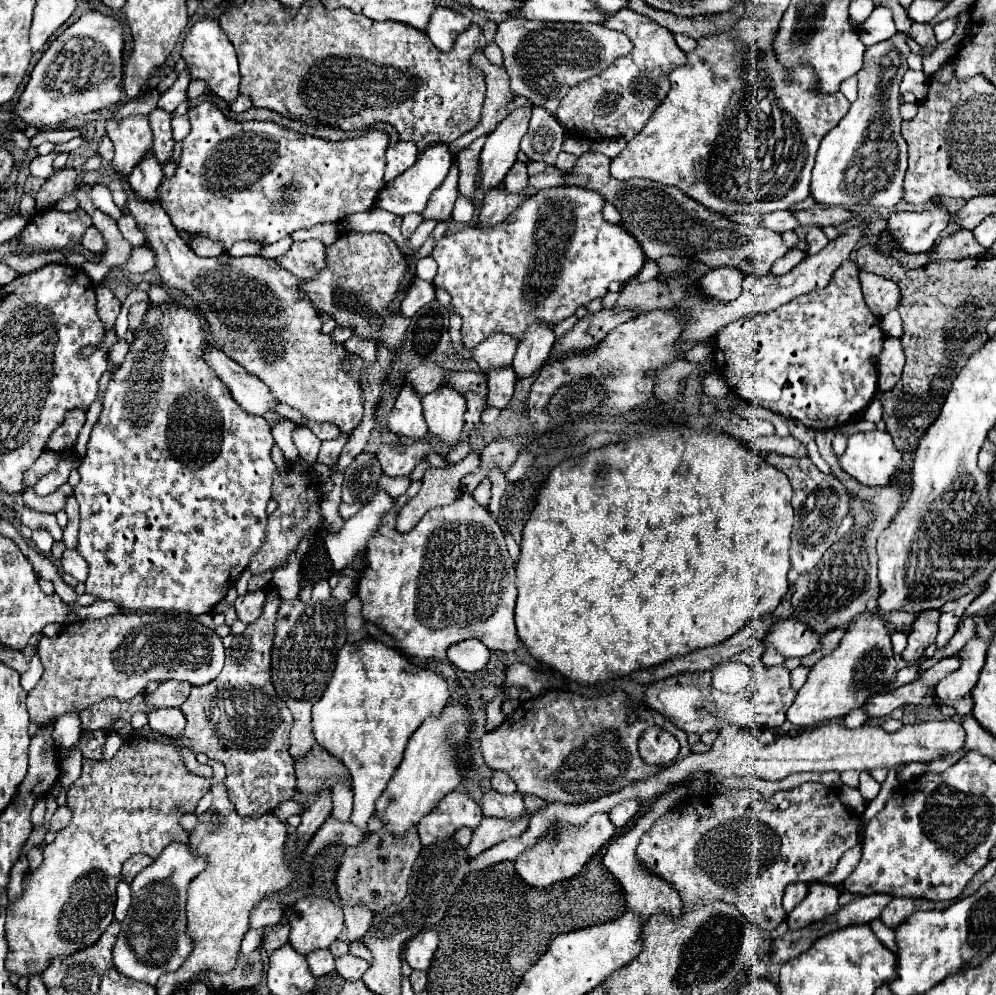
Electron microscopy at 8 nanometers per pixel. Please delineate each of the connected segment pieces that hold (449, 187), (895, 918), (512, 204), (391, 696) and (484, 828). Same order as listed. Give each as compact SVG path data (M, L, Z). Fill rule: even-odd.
M453 162L447 177L443 180L441 186L431 194L431 200L429 200L427 208L423 210L423 218L425 218L425 220L445 222L445 220L451 218L455 198L459 195L458 180L458 165L457 162Z
M893 898L881 914L881 922L889 928L893 928L895 924L901 924L903 920L907 920L907 916L911 916L917 910L927 910L927 900L923 898Z
M491 190L485 200L483 208L479 214L479 224L489 228L499 222L503 222L509 214L513 214L525 200L529 198L529 192L519 192L519 194L507 194L505 190Z
M383 642L345 644L325 694L313 706L315 740L347 766L355 792L351 820L365 834L375 802L399 766L407 740L427 716L437 714L449 702L449 686L441 676L431 670L409 672L407 666L409 660Z
M525 812L519 820L501 820L501 818L483 818L481 824L473 830L473 840L467 846L469 856L477 856L479 852L511 838L519 836L531 820L531 814Z

